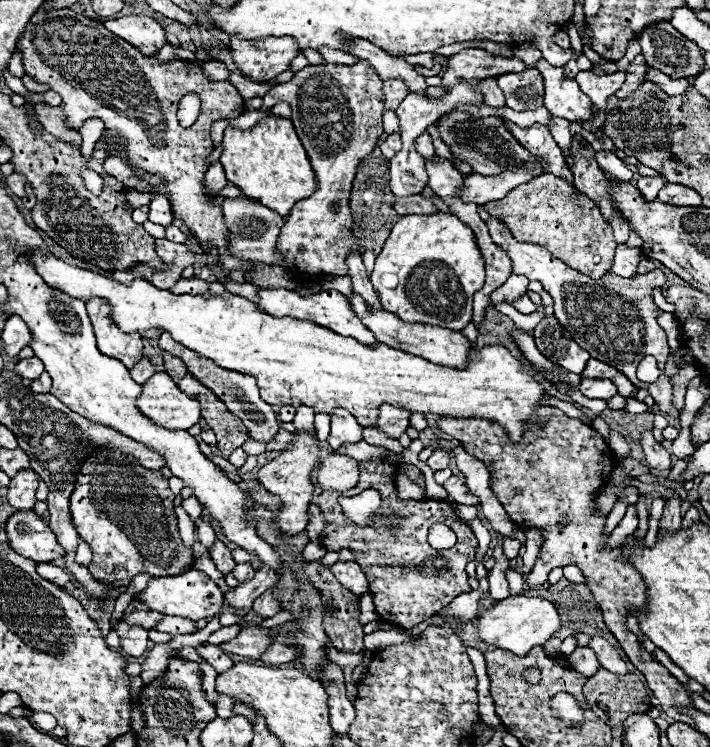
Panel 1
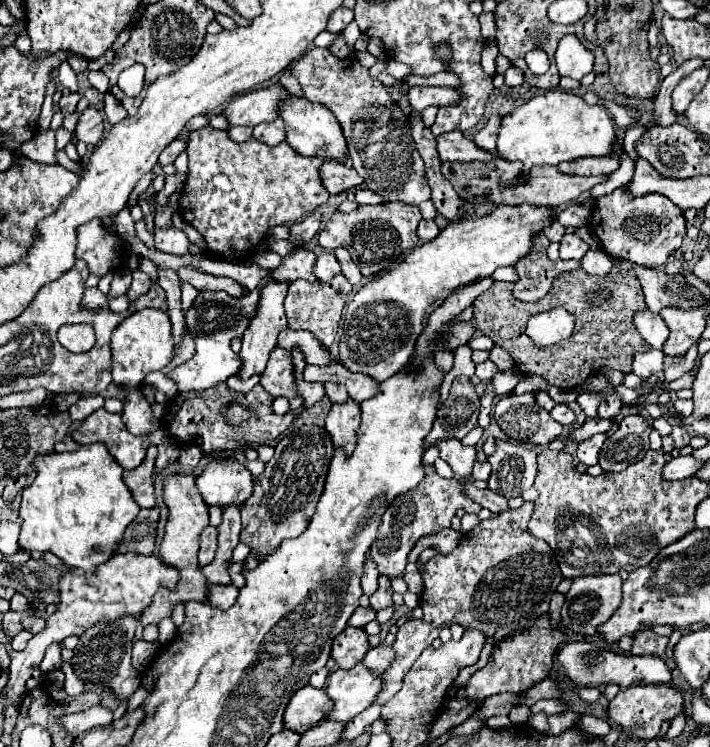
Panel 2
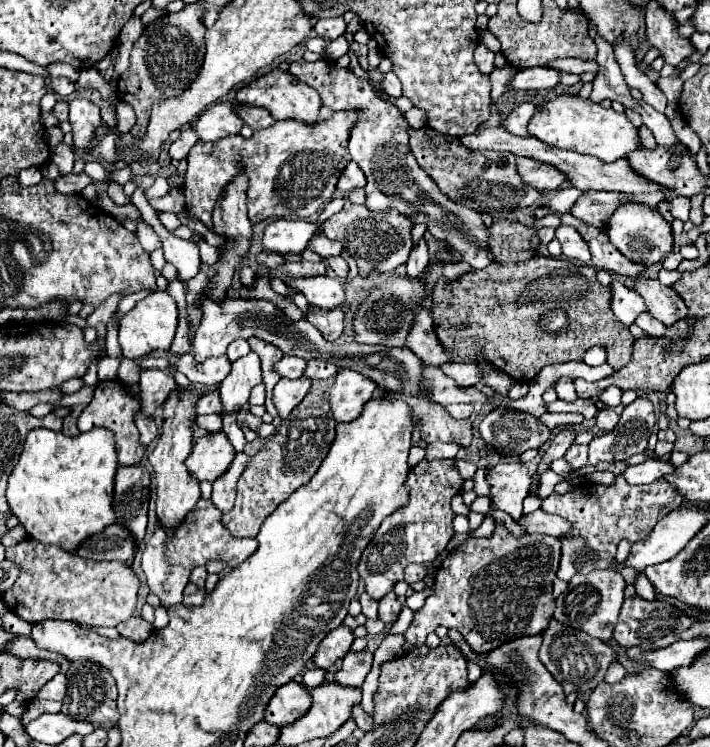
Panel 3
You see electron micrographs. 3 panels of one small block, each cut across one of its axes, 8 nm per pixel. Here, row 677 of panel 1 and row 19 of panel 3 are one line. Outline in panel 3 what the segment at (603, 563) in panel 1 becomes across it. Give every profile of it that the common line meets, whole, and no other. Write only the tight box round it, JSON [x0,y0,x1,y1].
[646,2,694,66]

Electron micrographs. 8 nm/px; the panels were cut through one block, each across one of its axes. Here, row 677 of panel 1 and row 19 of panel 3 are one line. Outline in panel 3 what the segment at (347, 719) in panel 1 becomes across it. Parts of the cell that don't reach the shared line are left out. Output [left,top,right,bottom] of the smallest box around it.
[314,16,346,40]

